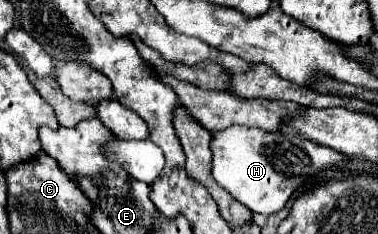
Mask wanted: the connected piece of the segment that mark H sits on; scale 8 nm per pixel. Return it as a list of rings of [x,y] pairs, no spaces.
[[[232,126],[212,134],[212,176],[248,210],[270,216],[280,212],[292,192],[318,174],[322,168],[340,166],[344,156],[332,148],[324,148],[312,140],[296,136],[290,130],[264,132],[262,128]]]

